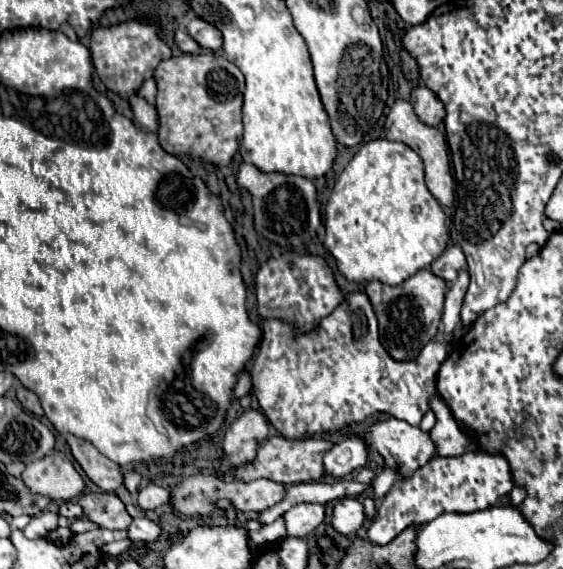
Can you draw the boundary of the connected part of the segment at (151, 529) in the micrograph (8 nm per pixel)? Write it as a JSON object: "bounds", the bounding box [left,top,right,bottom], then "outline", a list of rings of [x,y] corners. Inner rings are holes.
{"bounds":[127,517,161,545],"outline":[[[133,517],[131,525],[127,529],[127,535],[135,543],[141,541],[145,545],[151,545],[151,543],[155,543],[161,537],[161,529],[147,517]]]}

